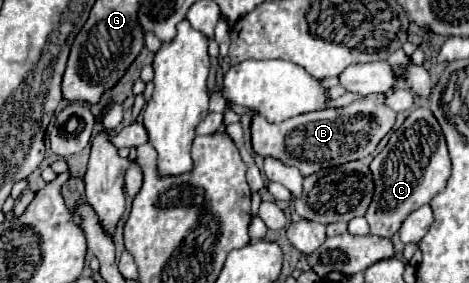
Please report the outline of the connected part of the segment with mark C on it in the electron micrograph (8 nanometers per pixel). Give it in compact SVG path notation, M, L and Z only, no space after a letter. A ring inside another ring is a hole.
M427 106L415 108L407 120L391 134L387 146L373 158L369 164L375 192L373 200L367 208L367 222L371 226L371 234L381 238L391 238L399 232L403 220L423 204L429 204L431 198L445 188L451 176L451 160L447 152L447 144L441 132L439 122L431 114Z

